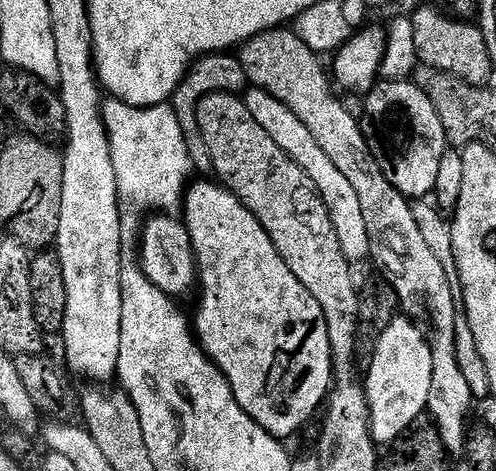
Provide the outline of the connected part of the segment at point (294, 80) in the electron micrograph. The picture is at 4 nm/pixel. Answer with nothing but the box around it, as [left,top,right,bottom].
[236,27,476,454]

